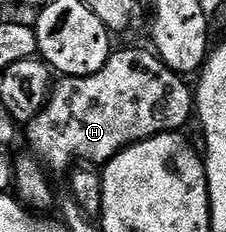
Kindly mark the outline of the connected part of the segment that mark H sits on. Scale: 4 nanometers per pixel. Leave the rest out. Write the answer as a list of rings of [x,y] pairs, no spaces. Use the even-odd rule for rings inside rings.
[[[151,49],[120,50],[108,55],[108,63],[98,72],[85,78],[61,77],[48,95],[44,111],[27,123],[28,142],[32,150],[52,170],[71,171],[77,164],[103,167],[113,156],[127,146],[152,138],[156,134],[180,132],[188,117],[194,114],[194,90],[181,75],[157,58]]]

